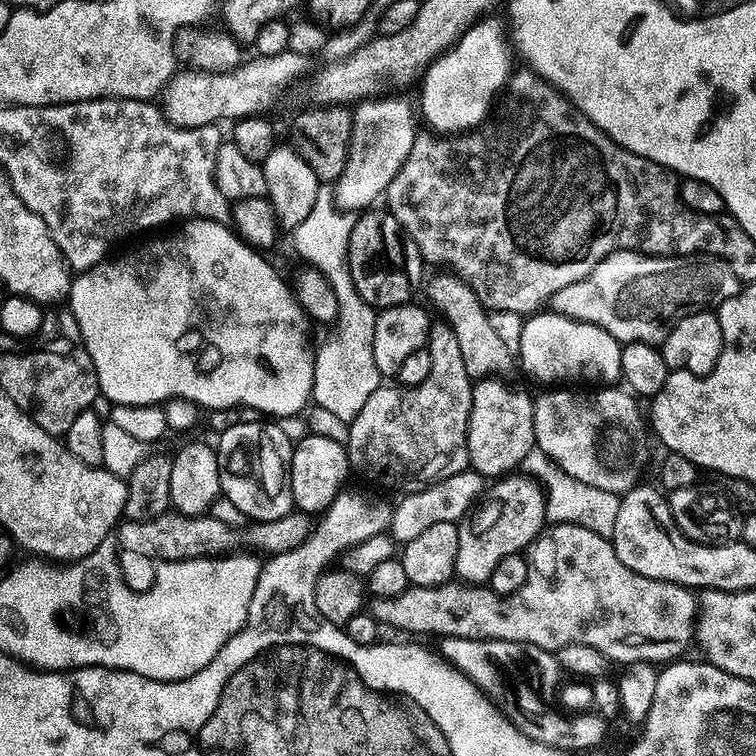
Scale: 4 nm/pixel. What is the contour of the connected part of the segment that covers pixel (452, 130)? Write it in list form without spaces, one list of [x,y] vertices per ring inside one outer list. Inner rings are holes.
[[[489,14],[484,17],[482,20],[477,20],[475,24],[472,25],[471,28],[468,29],[467,32],[464,33],[463,36],[460,37],[459,40],[456,41],[455,44],[452,45],[451,48],[448,49],[446,52],[440,53],[439,56],[436,57],[435,60],[432,61],[431,64],[429,64],[426,68],[426,71],[423,73],[424,76],[424,85],[420,88],[420,104],[418,100],[418,112],[419,115],[422,117],[423,123],[424,120],[429,129],[433,133],[436,134],[467,134],[473,130],[479,129],[481,125],[485,123],[484,120],[488,116],[488,111],[492,108],[492,99],[499,97],[501,93],[505,91],[507,82],[514,73],[514,66],[512,66],[512,48],[510,45],[508,45],[508,38],[510,42],[510,36],[508,33],[508,36],[506,33],[504,33],[504,24],[502,21],[499,20],[498,17],[496,17],[496,14]]]

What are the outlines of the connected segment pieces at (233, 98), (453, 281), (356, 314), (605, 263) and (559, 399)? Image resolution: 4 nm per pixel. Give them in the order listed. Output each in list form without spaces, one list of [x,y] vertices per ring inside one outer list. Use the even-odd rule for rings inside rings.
[[[287,51],[273,56],[256,56],[226,74],[182,70],[164,89],[162,110],[173,124],[181,128],[201,128],[216,124],[220,119],[235,122],[244,116],[268,114],[307,74],[308,64],[309,57]]]
[[[444,270],[441,276],[436,276],[428,284],[428,300],[427,303],[433,309],[437,308],[441,312],[443,323],[448,324],[450,330],[454,332],[454,338],[458,338],[458,346],[462,349],[462,363],[466,365],[466,374],[473,378],[490,378],[495,374],[500,374],[508,363],[513,363],[513,353],[506,350],[506,346],[498,339],[496,331],[490,326],[490,318],[488,317],[489,309],[485,308],[482,301],[476,297],[474,290],[463,278],[453,274],[451,271]]]
[[[328,182],[319,186],[317,201],[306,221],[292,230],[292,242],[298,255],[313,266],[330,282],[338,303],[338,318],[332,336],[315,351],[314,382],[312,400],[324,411],[349,424],[366,404],[374,390],[381,387],[382,377],[374,362],[374,329],[376,313],[354,286],[350,274],[348,246],[350,235],[356,225],[357,215],[337,204],[335,187]]]
[[[621,250],[598,262],[586,278],[558,290],[551,298],[550,308],[606,330],[621,345],[637,342],[659,345],[682,318],[715,309],[726,298],[737,296],[741,287],[735,267],[719,256],[658,256]]]
[[[556,386],[541,392],[534,400],[536,447],[557,467],[586,486],[617,494],[629,492],[641,483],[640,475],[648,464],[650,424],[645,409],[640,409],[641,401],[631,391],[620,386],[595,390]]]

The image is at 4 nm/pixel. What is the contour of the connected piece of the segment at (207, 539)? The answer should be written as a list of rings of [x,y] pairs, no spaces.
[[[169,510],[162,516],[149,521],[130,521],[125,519],[115,529],[114,540],[121,549],[132,556],[145,556],[151,562],[165,560],[203,560],[210,556],[225,553],[238,536],[237,529],[218,522],[210,514],[203,516],[182,516],[175,510]]]

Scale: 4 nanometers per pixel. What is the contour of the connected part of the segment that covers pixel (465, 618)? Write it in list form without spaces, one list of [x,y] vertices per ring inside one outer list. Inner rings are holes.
[[[553,524],[545,527],[542,535],[532,541],[526,552],[526,559],[528,561],[526,582],[522,586],[522,590],[518,590],[512,596],[499,596],[498,594],[494,594],[491,588],[487,586],[467,586],[462,582],[449,582],[442,586],[430,586],[429,588],[414,588],[410,586],[407,591],[396,596],[394,599],[373,599],[370,604],[370,611],[372,615],[380,621],[381,625],[388,627],[389,624],[390,627],[397,628],[400,632],[417,632],[420,636],[436,636],[435,638],[457,636],[458,638],[466,638],[467,640],[522,642],[530,646],[545,648],[545,650],[553,654],[562,646],[570,646],[571,644],[594,646],[594,650],[602,650],[602,654],[607,656],[609,661],[616,663],[617,660],[620,666],[627,666],[629,664],[663,666],[669,662],[679,661],[681,657],[687,653],[684,651],[686,651],[691,644],[693,647],[696,624],[698,621],[698,600],[694,595],[693,589],[683,588],[680,584],[671,584],[665,580],[646,578],[642,574],[630,570],[630,566],[625,566],[618,558],[618,554],[614,550],[614,546],[609,537],[594,534],[594,530],[586,530],[586,526],[578,526],[577,524]]]

